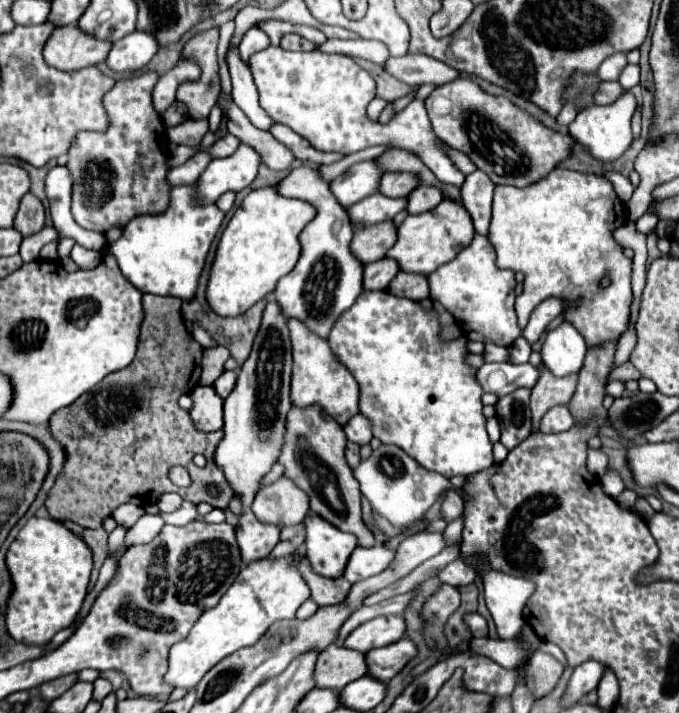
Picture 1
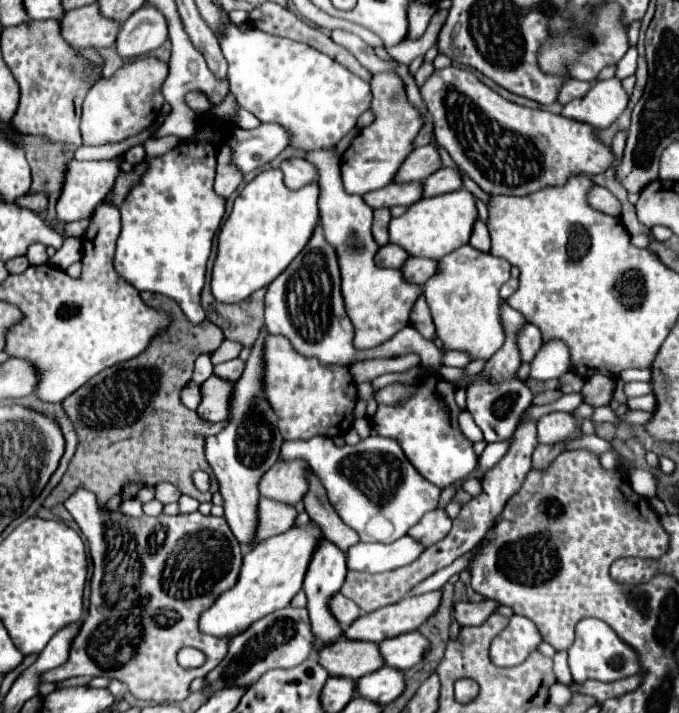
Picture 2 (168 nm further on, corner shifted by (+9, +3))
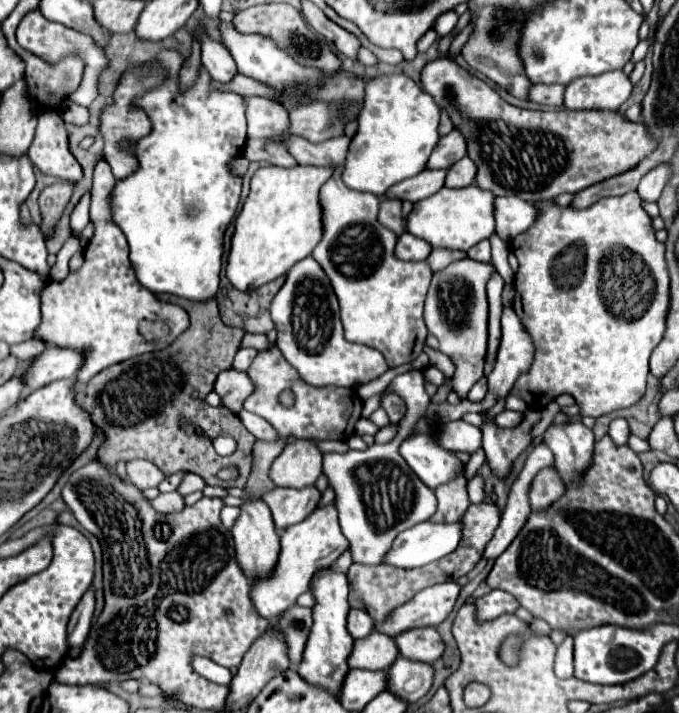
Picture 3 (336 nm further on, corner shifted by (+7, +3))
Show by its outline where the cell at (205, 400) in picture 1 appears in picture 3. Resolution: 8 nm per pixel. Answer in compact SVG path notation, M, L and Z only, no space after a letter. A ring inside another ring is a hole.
M222 371L214 383L214 391L220 395L222 405L232 413L240 413L246 397L252 393L252 381L242 371Z

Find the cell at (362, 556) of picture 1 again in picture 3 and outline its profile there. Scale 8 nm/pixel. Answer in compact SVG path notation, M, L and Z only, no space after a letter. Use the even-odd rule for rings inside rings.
M418 523L394 539L392 549L384 555L384 563L402 569L424 567L454 551L460 537L460 523Z

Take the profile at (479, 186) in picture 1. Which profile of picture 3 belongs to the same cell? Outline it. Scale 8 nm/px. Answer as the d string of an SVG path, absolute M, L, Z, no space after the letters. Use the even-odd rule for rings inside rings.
M484 239L484 241L480 241L478 245L474 245L474 247L468 251L468 257L476 259L476 261L490 261L490 241Z

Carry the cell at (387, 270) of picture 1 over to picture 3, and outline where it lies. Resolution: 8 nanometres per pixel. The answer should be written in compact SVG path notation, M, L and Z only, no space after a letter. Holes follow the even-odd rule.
M404 233L398 237L394 255L402 261L424 261L430 255L430 245L422 243L422 239L414 239L414 235Z

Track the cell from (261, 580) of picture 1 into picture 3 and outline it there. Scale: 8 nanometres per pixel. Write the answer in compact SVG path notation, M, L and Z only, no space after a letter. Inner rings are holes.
M334 503L326 505L322 509L316 509L312 515L308 515L304 521L290 525L288 529L282 531L280 535L280 555L278 563L274 565L272 573L268 577L254 579L252 589L250 589L250 599L254 609L266 617L272 619L292 607L298 599L300 593L310 589L310 579L312 575L322 569L334 565L334 561L342 555L342 551L348 547L346 537L340 531L338 525L338 513Z

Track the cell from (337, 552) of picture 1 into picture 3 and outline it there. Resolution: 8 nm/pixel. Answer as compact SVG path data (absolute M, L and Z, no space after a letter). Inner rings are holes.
M334 567L320 569L310 583L310 593L314 595L314 601L316 601L312 607L314 625L312 625L312 631L310 631L310 637L306 643L304 659L298 665L298 673L314 685L328 687L328 691L334 697L338 697L342 679L348 673L346 659L348 659L348 655L352 651L352 643L354 643L352 635L346 629L346 615L350 611L350 605L346 599L348 597L348 579L346 579L346 575L340 575L340 571L336 571Z

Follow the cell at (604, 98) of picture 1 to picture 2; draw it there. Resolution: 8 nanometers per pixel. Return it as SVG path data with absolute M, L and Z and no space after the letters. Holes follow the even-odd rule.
M570 79L570 81L562 83L556 101L558 101L560 105L566 105L568 101L572 101L572 99L576 99L576 97L584 97L584 93L588 93L590 87L592 87L592 83L584 83L584 81Z

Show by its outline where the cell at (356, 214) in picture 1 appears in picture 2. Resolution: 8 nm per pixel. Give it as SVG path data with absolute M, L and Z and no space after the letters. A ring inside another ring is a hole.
M416 181L416 183L390 183L388 187L382 187L380 191L370 191L368 195L364 195L364 201L372 207L372 209L380 209L380 207L394 207L394 205L412 205L416 203L422 195L424 183Z

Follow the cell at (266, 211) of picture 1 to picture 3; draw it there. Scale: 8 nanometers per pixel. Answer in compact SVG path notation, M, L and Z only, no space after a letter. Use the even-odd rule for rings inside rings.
M262 167L254 173L250 195L236 217L226 277L238 291L254 291L290 271L294 263L312 253L322 235L318 191L330 179L326 167Z

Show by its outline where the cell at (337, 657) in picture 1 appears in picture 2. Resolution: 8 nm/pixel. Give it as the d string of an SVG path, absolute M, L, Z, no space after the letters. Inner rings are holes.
M346 637L338 639L332 645L322 647L318 653L318 663L330 673L340 677L360 679L384 665L378 643L370 641L350 641Z

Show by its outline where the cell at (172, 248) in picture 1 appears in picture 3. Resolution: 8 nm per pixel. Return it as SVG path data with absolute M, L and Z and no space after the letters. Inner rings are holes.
M162 51L156 55L156 59L168 69L170 73L170 79L160 85L160 87L154 87L150 89L142 99L136 99L136 105L146 109L146 113L150 115L152 119L152 133L144 139L140 139L140 143L136 145L136 157L140 161L140 167L136 173L132 173L130 177L122 179L116 183L114 187L114 193L112 193L112 217L114 221L120 225L120 229L124 231L126 239L128 239L128 245L130 245L130 263L136 271L136 277L138 281L150 289L152 293L170 293L170 295L178 295L178 297L184 297L184 299L190 299L190 301L210 301L216 291L218 291L218 283L220 283L220 269L222 269L222 247L224 247L224 231L228 227L228 223L232 221L232 217L236 215L236 209L238 209L238 201L240 201L240 189L242 189L242 179L234 177L230 171L228 171L228 161L236 155L242 153L242 147L246 145L246 103L244 103L244 97L242 95L234 95L234 93L218 93L214 89L210 89L210 75L208 71L202 67L200 69L200 77L198 77L198 83L188 89L188 91L180 91L178 87L178 71L184 63L184 59L180 57L180 53L176 51Z

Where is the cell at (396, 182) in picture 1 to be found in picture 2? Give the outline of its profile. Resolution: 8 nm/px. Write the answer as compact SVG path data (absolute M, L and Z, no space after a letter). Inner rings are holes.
M430 143L426 147L418 147L410 153L410 157L404 161L404 165L398 171L396 181L424 181L424 179L428 179L428 175L432 175L440 167L444 167L444 165L442 165L438 147Z

